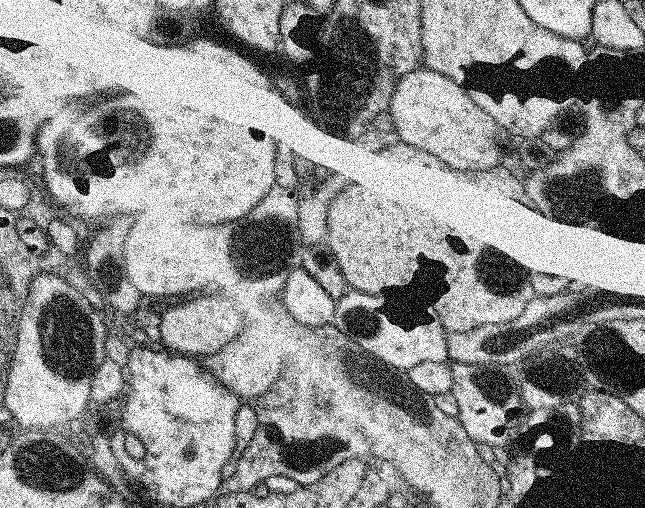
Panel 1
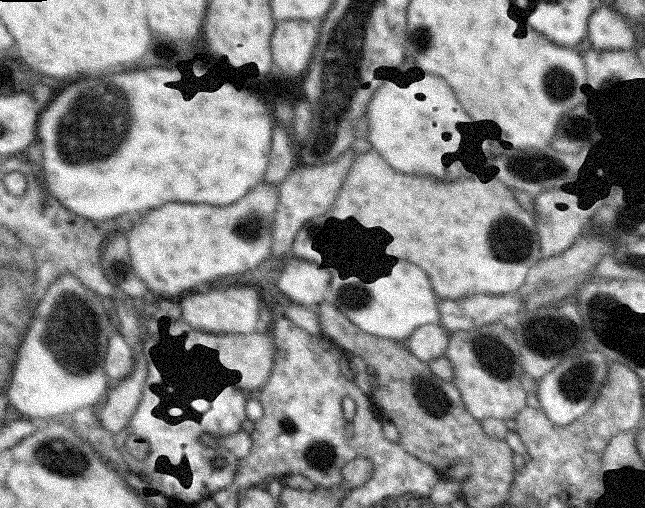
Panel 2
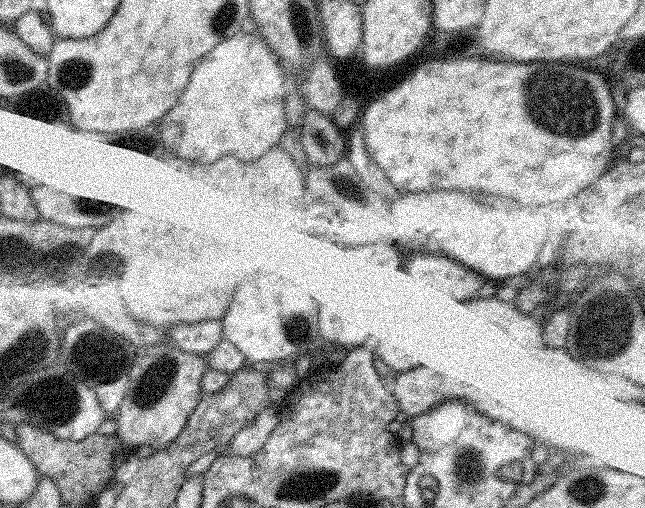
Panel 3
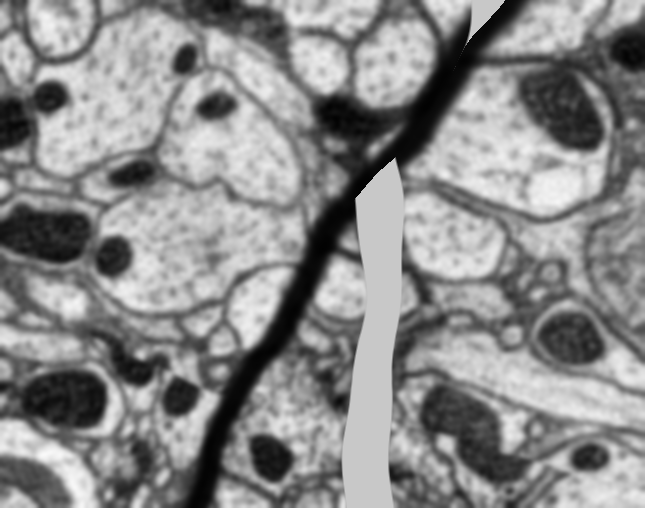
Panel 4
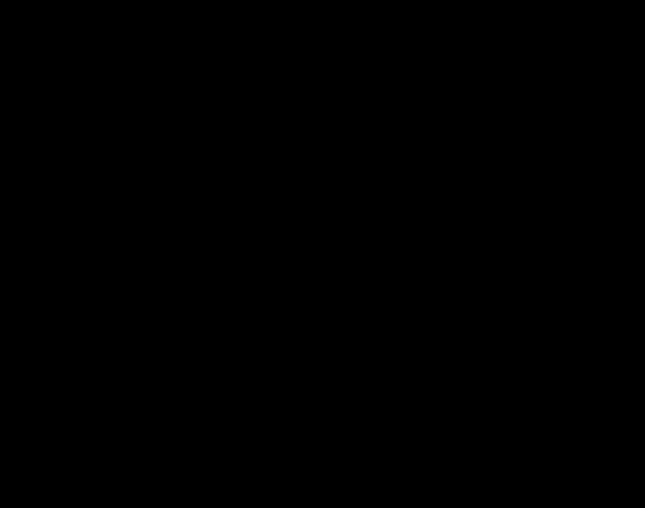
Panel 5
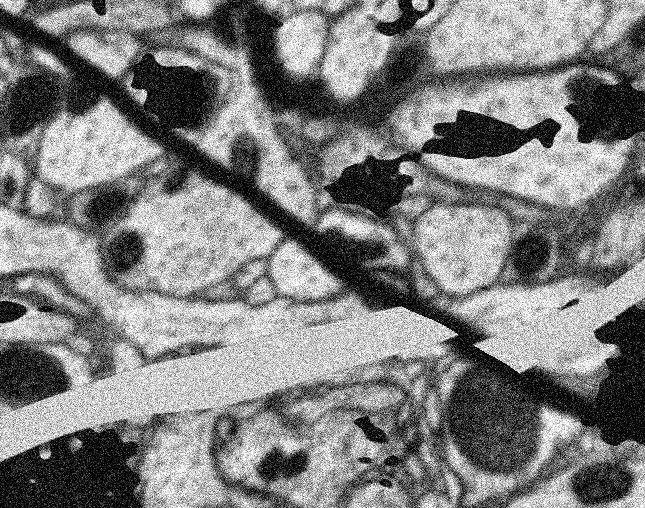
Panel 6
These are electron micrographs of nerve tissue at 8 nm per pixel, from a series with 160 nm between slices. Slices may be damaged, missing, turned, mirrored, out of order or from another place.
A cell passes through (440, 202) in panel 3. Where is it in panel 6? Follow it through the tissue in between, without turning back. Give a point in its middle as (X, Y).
(462, 249)

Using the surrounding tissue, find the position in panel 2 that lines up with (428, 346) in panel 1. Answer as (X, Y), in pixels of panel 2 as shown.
(431, 312)

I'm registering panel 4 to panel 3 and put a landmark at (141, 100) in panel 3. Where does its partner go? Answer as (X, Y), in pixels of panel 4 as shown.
(119, 122)

